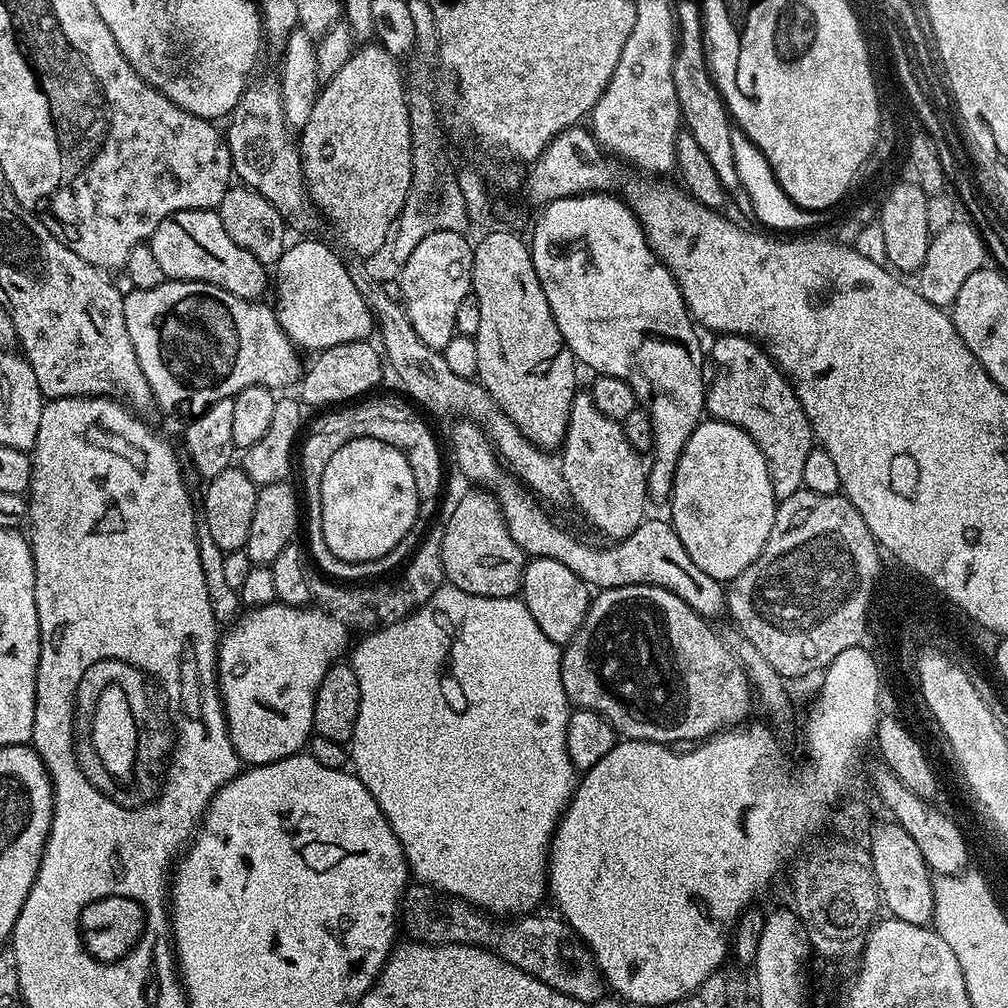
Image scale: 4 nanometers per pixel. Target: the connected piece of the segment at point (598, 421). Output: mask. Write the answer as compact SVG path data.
M577 391L572 409L570 410L570 422L564 435L564 442L558 455L562 462L562 472L565 475L569 492L572 495L571 503L584 511L584 516L600 532L612 536L613 541L625 540L646 519L644 512L644 500L648 495L648 470L646 460L640 457L641 453L626 438L623 423L619 420L606 418L598 406L594 406L591 395L587 391Z

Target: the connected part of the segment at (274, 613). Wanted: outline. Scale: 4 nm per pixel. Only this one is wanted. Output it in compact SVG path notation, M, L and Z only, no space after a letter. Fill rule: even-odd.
M273 602L270 604L262 604L258 608L248 608L241 611L227 629L228 633L221 635L218 640L216 650L216 675L220 681L220 699L224 701L224 715L228 717L228 733L232 739L232 745L236 753L240 755L241 761L245 765L255 766L257 764L269 764L270 762L278 762L287 756L297 755L301 751L300 748L309 743L310 737L313 735L312 719L314 718L314 698L318 694L318 686L322 686L322 678L326 678L328 669L341 659L340 651L344 647L347 649L349 629L346 625L324 611L319 606L290 606L289 604L281 604Z

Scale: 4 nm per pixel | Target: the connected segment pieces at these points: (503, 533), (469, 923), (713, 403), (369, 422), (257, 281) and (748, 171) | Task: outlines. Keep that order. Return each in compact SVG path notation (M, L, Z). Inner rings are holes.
M472 490L452 508L440 532L442 570L449 585L482 598L515 597L524 583L526 554L514 542L504 525L504 515L495 495L488 490Z
M419 882L409 885L402 897L402 928L417 943L471 944L492 951L510 965L538 978L544 985L581 1001L585 1006L598 1001L606 990L603 976L567 921L561 917L525 914L521 917L494 917L473 908L458 896L439 896L435 889Z
M717 335L710 344L710 360L716 363L716 373L711 373L710 383L706 388L706 412L711 419L721 420L727 424L738 426L754 438L758 450L766 458L766 466L770 470L770 486L774 490L777 501L790 498L790 494L804 488L802 473L806 457L814 447L812 427L806 418L806 410L802 410L802 402L798 402L796 391L791 382L784 377L779 366L774 363L768 353L754 340L746 336Z
M376 396L371 398L360 398L355 402L345 403L343 406L333 407L331 410L324 410L313 422L312 432L303 441L298 452L298 472L304 475L304 492L302 488L302 516L305 521L312 520L312 525L308 528L308 544L306 552L311 563L316 564L321 573L333 582L347 582L351 585L361 582L371 582L377 578L387 577L395 573L407 561L413 551L414 544L411 539L405 538L390 550L388 556L383 556L377 560L371 560L365 564L351 564L345 560L340 560L338 554L330 551L330 546L326 546L326 538L322 534L322 502L318 499L320 490L320 479L324 473L326 462L330 462L334 450L338 450L346 442L357 440L358 438L374 438L378 442L386 442L398 450L410 462L410 470L414 470L414 486L418 486L418 494L421 501L428 502L440 492L440 487L444 484L444 460L440 457L440 444L436 441L434 433L428 429L428 424L415 412L417 409L411 403L403 404L400 400L395 400L392 396Z
M199 208L175 212L158 222L158 230L154 230L150 245L165 277L222 286L222 290L230 290L230 294L238 294L238 298L247 300L260 300L267 288L269 291L269 269L258 262L250 250L242 250L242 246L226 234L219 211Z
M733 129L731 134L732 149L734 153L734 166L737 167L737 173L740 185L750 195L752 206L751 213L757 220L770 227L774 232L783 232L782 230L802 230L820 224L828 224L832 220L833 211L831 209L806 209L799 207L784 190L773 174L773 168L766 162L765 155L758 150L757 146L740 129Z

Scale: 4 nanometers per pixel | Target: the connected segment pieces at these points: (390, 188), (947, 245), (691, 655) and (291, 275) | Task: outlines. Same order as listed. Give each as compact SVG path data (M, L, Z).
M368 43L365 48L357 47L346 66L342 66L330 82L322 85L314 110L310 110L310 118L306 118L306 126L298 132L304 181L315 211L332 223L341 242L356 258L369 258L383 244L385 247L389 243L390 233L413 191L414 167L405 69L397 57L390 55L378 43Z
M957 222L941 228L928 241L926 262L922 262L914 280L914 287L934 307L951 309L954 298L958 298L958 290L962 290L966 283L966 278L970 278L970 274L974 274L979 268L985 267L984 258L986 259L986 247L977 227L968 222Z
M631 584L630 586L618 586L617 588L601 588L591 597L588 613L583 620L578 634L574 636L568 645L565 645L561 653L560 669L562 670L563 689L566 690L569 703L575 707L594 710L602 714L607 721L614 726L617 735L623 739L636 741L652 741L655 744L673 745L674 742L699 742L709 736L715 736L718 732L731 729L739 725L750 704L750 685L746 674L738 666L738 662L726 650L719 631L711 628L709 621L694 611L678 594L670 594L657 584Z
M304 238L301 239L304 241L294 245L291 243L275 265L275 273L278 272L278 280L274 282L275 307L280 325L296 347L309 352L324 351L330 346L367 339L374 330L374 317L361 292L351 281L347 263L340 260L330 247L312 239L316 238Z

